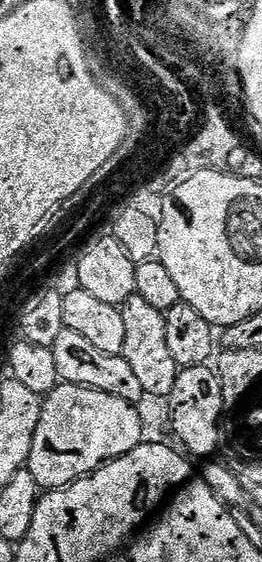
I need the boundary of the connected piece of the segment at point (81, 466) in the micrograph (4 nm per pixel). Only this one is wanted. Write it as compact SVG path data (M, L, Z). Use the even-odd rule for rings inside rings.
M57 384L43 398L38 427L34 431L34 443L30 447L30 459L26 466L30 475L34 475L34 479L40 484L41 490L66 487L78 478L93 473L105 461L118 459L141 445L145 440L144 421L136 408L133 402L118 399L118 395L110 395L106 391L98 391L85 385Z

